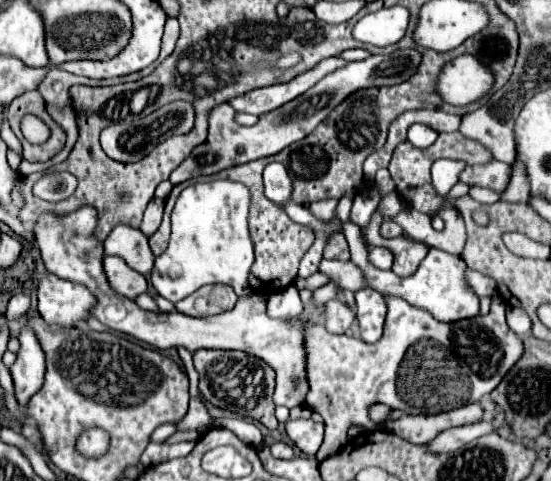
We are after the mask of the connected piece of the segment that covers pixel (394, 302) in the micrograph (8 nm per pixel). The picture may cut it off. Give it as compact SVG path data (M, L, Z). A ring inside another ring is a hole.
M495 294L491 298L491 312L487 316L475 316L469 320L459 320L445 324L435 320L425 310L417 310L401 298L387 298L387 320L383 338L375 344L367 344L353 336L335 336L329 334L321 324L305 322L303 334L307 334L307 406L313 412L319 412L325 420L325 440L317 452L317 460L337 454L345 438L337 438L337 424L349 428L351 424L361 424L373 428L373 422L367 416L367 408L375 402L383 402L389 408L403 410L405 414L439 414L449 412L469 402L479 402L485 394L491 394L507 370L521 358L523 340L507 326L505 322L505 302Z

